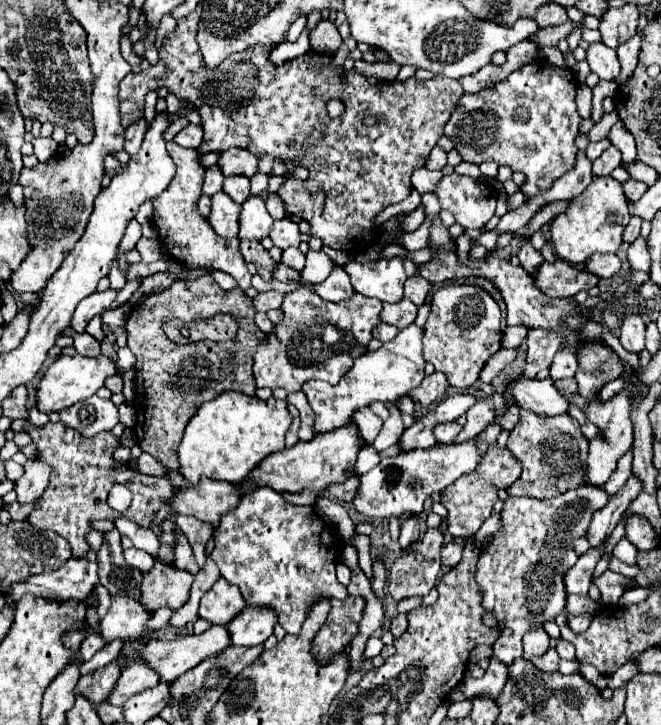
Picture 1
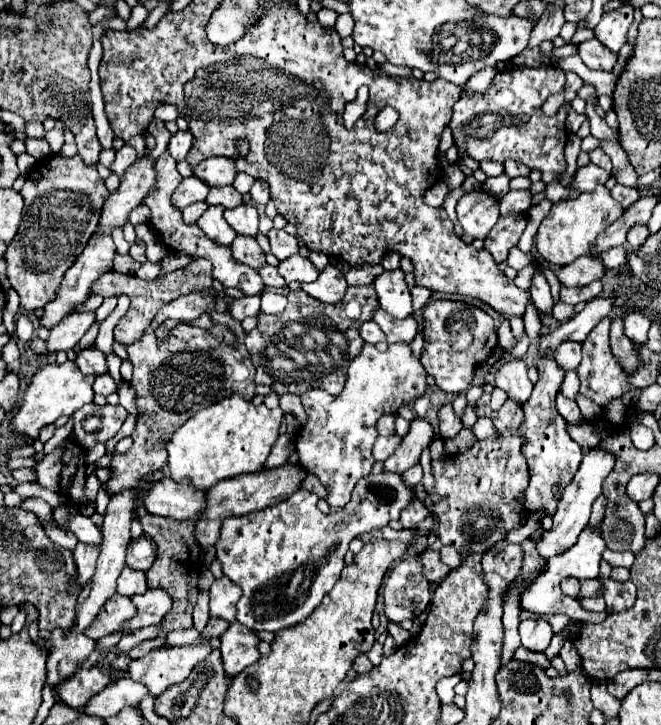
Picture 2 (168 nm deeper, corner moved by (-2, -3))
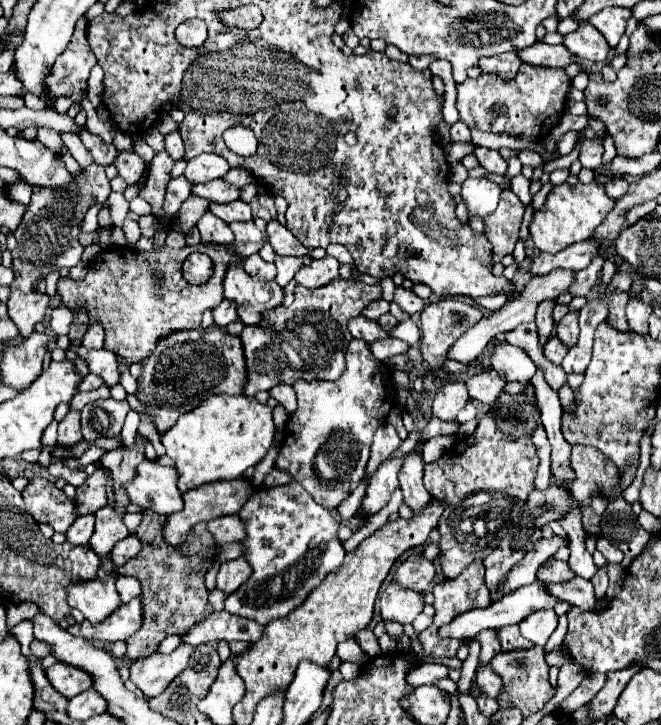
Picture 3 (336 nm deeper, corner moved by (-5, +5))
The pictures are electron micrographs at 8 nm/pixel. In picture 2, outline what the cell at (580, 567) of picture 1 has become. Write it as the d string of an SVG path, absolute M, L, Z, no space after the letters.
M572 576L570 578L564 578L560 586L562 586L562 592L568 594L568 596L572 596L572 598L576 598L578 592L580 592L580 580L578 578L572 578Z

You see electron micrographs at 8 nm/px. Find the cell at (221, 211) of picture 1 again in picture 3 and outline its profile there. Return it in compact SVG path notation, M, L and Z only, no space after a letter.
M211 212L203 214L203 218L197 222L197 228L199 228L203 244L233 244L235 242L235 236L229 230L229 226L217 216L211 216Z

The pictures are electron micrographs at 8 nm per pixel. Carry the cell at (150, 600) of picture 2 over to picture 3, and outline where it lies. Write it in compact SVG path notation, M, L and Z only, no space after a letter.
M137 596L129 604L119 606L107 620L103 620L103 624L91 624L83 620L81 624L73 624L67 630L73 636L83 636L87 640L99 640L99 642L113 644L119 640L127 640L131 634L135 634L139 630L141 618L143 618L143 606Z

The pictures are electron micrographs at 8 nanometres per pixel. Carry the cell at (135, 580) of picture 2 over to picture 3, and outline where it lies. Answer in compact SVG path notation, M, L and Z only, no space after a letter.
M117 576L117 592L121 596L121 604L127 604L131 598L139 596L139 582L131 576Z

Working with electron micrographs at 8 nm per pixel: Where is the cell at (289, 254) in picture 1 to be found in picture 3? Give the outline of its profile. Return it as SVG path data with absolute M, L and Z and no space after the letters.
M277 256L275 258L275 266L277 266L277 276L275 276L275 282L285 288L291 278L295 276L295 272L305 264L305 258L283 258L283 256Z

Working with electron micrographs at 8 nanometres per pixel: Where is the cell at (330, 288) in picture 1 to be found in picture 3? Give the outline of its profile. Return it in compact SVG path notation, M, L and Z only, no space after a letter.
M325 256L321 260L311 260L307 266L299 268L295 274L297 284L307 288L321 288L329 284L335 276L339 276L339 262L333 256Z

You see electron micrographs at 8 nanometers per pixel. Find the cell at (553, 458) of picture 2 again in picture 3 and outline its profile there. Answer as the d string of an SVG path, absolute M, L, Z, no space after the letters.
M553 336L549 342L547 342L547 346L545 346L545 356L553 362L553 364L561 364L563 362L563 358L567 356L567 346L557 338L557 336Z

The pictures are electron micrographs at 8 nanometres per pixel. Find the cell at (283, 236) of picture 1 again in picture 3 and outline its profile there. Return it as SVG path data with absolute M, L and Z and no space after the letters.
M271 220L267 224L267 234L269 234L269 244L279 256L311 256L313 259L321 259L326 255L324 248L305 248L283 224L277 220Z

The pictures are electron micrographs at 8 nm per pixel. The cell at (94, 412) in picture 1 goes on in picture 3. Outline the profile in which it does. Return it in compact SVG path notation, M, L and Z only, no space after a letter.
M113 398L89 402L81 410L83 438L89 440L89 442L95 442L97 438L119 436L127 412L129 412L129 404L127 402L117 402Z

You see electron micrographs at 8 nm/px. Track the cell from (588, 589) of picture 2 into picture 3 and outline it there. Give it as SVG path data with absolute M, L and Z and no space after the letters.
M571 578L569 582L563 584L547 584L547 592L559 600L569 602L571 606L583 608L583 610L597 610L599 600L593 594L591 582L583 578Z

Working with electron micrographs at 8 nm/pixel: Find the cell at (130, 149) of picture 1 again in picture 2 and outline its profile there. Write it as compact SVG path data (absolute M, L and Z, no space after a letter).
M124 144L120 150L116 150L116 160L112 164L112 172L122 176L124 170L128 168L128 164L132 164L134 160L136 160L136 150L130 144Z

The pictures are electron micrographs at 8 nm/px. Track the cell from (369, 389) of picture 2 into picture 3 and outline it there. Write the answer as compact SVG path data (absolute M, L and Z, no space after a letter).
M351 340L345 350L345 370L341 378L333 382L297 380L293 388L297 392L297 410L287 420L289 436L285 436L281 452L275 458L275 468L289 472L319 506L333 510L359 486L365 476L373 434L387 422L387 414L391 412L391 372L383 362L373 358L367 342Z

